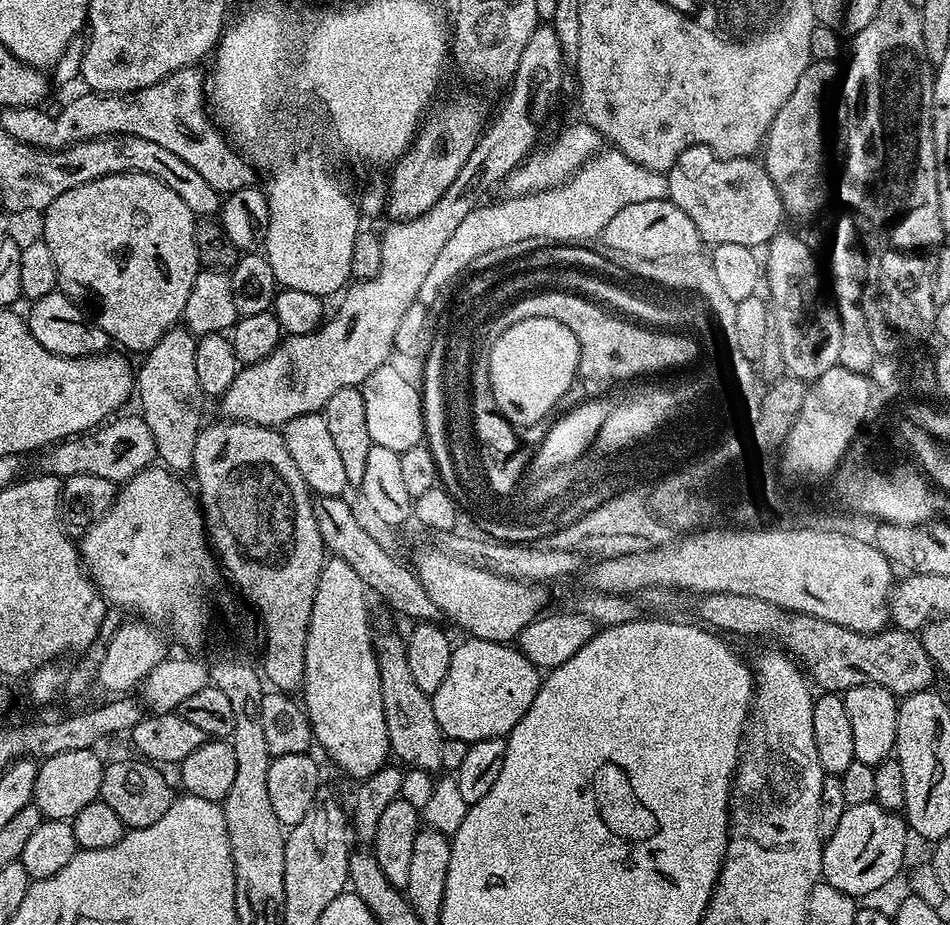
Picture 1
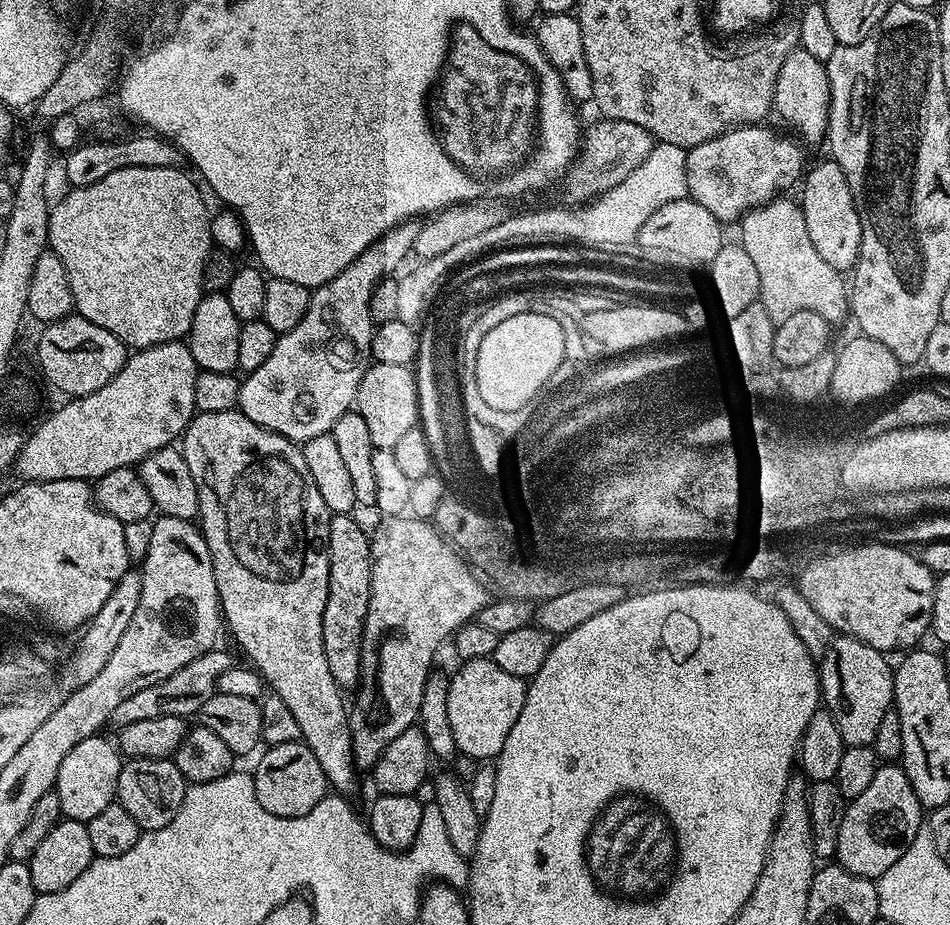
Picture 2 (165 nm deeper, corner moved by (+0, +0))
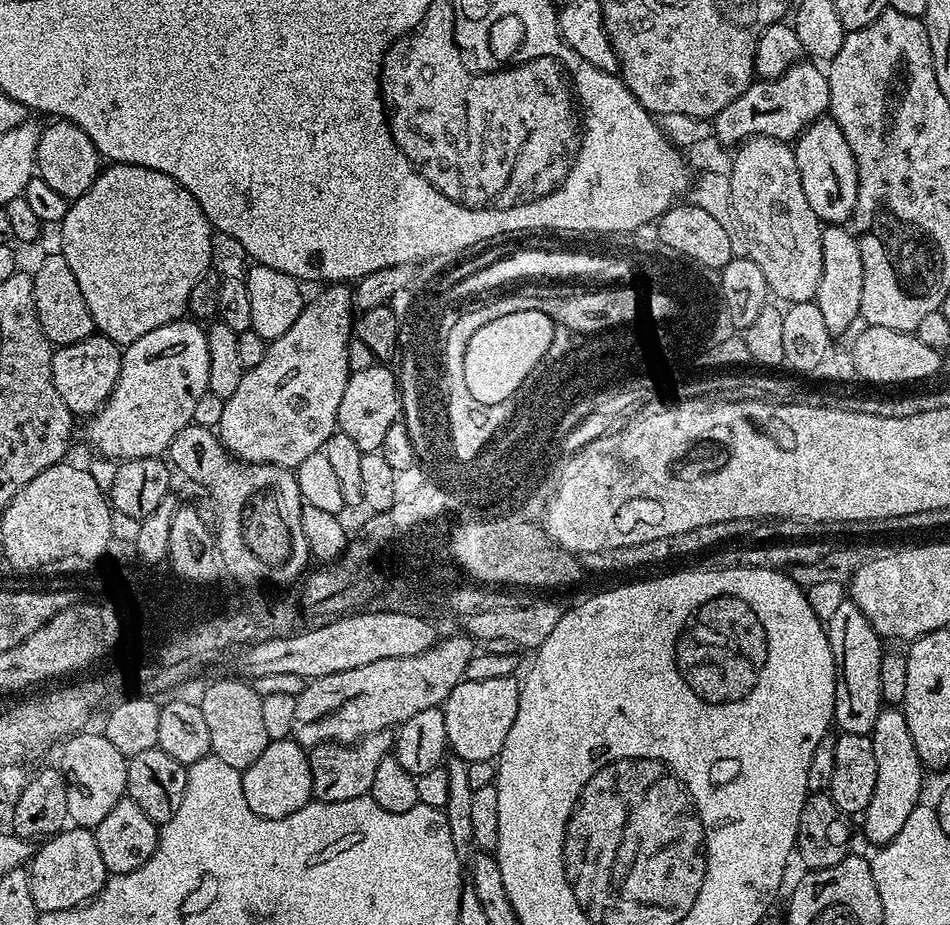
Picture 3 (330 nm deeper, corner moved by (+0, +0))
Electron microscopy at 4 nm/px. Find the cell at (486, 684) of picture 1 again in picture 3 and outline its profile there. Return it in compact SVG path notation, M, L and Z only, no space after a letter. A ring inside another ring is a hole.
M515 675L506 678L485 678L482 682L470 679L461 680L458 686L444 701L442 709L445 716L446 738L451 755L459 760L471 762L474 760L495 761L499 757L502 746L506 742L506 734L510 734L510 726L514 726L514 714L518 714L518 698L520 697L521 681Z

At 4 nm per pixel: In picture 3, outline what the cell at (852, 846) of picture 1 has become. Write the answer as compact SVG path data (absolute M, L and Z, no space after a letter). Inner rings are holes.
M881 707L870 735L874 762L878 765L878 778L874 782L874 794L862 814L862 834L868 839L869 845L881 846L892 841L905 825L910 812L921 803L920 791L924 788L926 769L918 758L910 726L906 726L906 718L899 707Z

